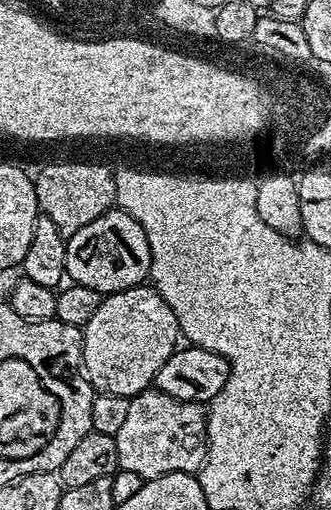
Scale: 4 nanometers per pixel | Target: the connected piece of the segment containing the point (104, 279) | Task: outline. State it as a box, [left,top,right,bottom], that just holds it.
[65,207,151,295]

